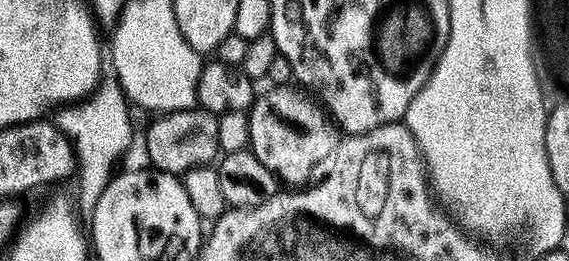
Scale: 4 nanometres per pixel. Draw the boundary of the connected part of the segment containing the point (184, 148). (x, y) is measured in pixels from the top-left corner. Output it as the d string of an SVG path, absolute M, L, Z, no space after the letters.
M201 107L174 110L160 115L147 130L147 154L154 169L165 174L183 176L193 167L214 163L220 155L218 148L218 115L209 113Z

